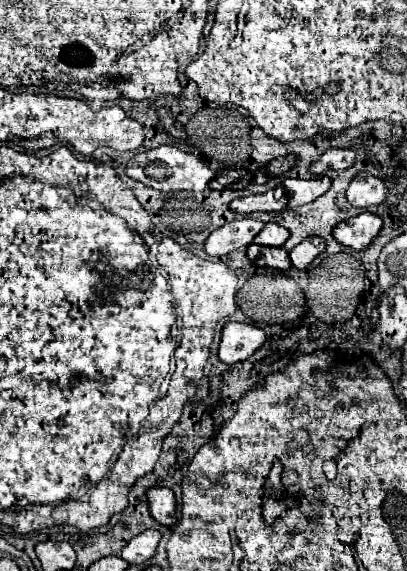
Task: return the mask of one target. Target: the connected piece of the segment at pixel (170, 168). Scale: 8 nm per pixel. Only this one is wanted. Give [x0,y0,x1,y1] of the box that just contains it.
[126,145,216,191]

